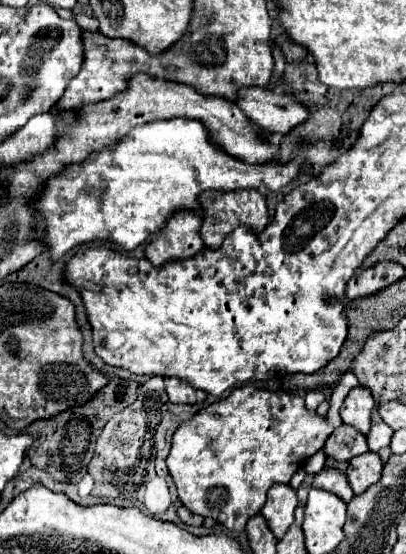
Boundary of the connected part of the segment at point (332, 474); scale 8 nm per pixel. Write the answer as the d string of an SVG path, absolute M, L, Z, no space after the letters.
M325 466L319 474L315 474L313 478L313 488L323 488L323 490L329 490L337 496L341 496L345 502L351 500L353 496L353 490L347 482L347 476L339 470L339 468L329 468Z

